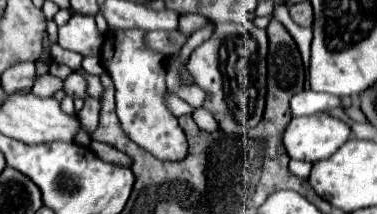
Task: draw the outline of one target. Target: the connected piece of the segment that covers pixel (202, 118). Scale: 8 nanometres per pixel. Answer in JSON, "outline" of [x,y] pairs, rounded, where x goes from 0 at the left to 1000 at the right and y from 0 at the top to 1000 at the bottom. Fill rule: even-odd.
{"outline":[[[523,505],[517,523],[512,523],[512,561],[517,561],[517,579],[533,598],[533,607],[544,607],[544,617],[570,617],[581,589],[576,589],[576,570],[570,570],[570,551],[544,514],[544,505]]]}

